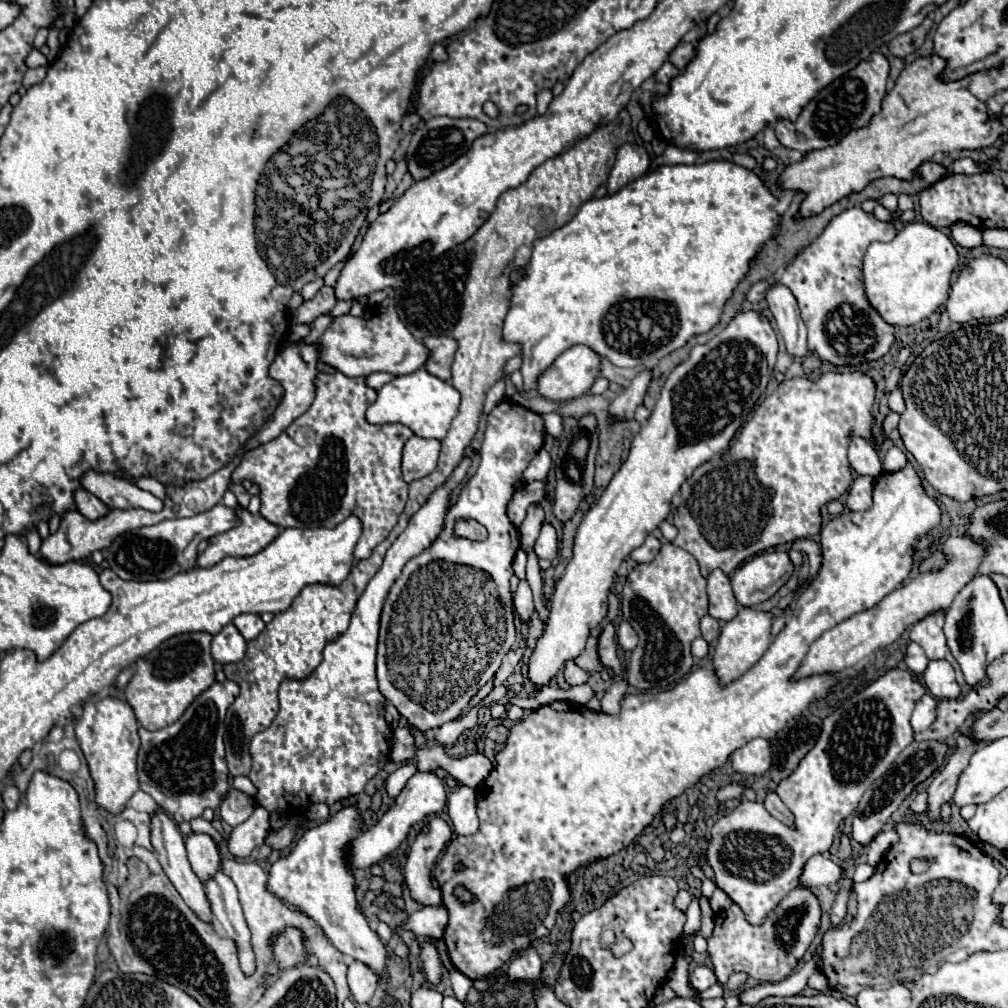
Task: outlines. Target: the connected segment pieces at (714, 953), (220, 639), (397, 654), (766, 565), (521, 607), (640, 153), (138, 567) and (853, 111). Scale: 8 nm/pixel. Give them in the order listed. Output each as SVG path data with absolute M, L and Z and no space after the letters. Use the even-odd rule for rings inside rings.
M795 888L789 896L767 916L761 926L751 926L741 908L733 904L729 910L715 916L715 932L709 938L709 958L713 962L715 976L719 984L725 984L731 972L745 972L747 976L759 982L779 982L787 978L805 950L813 942L817 934L817 926L821 920L821 906L815 894L807 888Z
M227 624L219 634L213 636L211 642L211 654L221 664L239 662L245 656L245 648L247 642L233 624Z
M503 400L499 402L493 412L487 416L489 424L487 424L487 430L485 430L485 440L483 440L483 446L481 446L481 462L479 462L479 468L477 472L469 478L469 482L465 484L465 488L461 490L457 502L449 508L447 512L447 518L445 518L445 530L441 532L441 536L419 556L415 556L413 560L409 560L409 564L403 568L401 576L395 580L387 600L385 600L385 606L383 606L383 614L381 614L381 630L379 630L379 650L377 650L377 682L379 682L379 690L381 694L387 698L387 702L391 702L401 716L407 718L407 722L411 726L415 726L417 730L429 730L429 728L439 728L443 726L445 722L451 722L455 720L463 708L467 708L469 700L477 694L477 690L481 686L487 684L487 680L493 678L493 674L497 672L497 668L501 666L501 660L503 656L513 648L515 640L517 640L517 634L515 634L515 612L513 612L513 596L511 596L511 576L513 576L513 558L519 550L519 530L511 524L511 520L507 518L507 504L515 492L515 484L517 480L521 478L523 470L527 468L527 464L533 460L533 456L541 450L543 446L543 436L545 436L545 426L543 426L543 418L533 412L533 410L527 410L515 402L509 402L509 400ZM465 518L473 518L477 520L479 524L483 524L489 532L489 538L485 542L473 542L469 538L457 538L453 536L453 522L457 520L465 520ZM457 566L471 566L475 570L483 570L483 572L469 572L465 568L457 568Z
M763 552L741 564L733 576L733 592L741 606L755 606L771 598L793 574L787 552Z
M521 580L519 586L517 586L517 592L515 592L515 610L519 614L521 620L529 622L531 614L533 614L533 596L531 596L531 588L527 584L527 580Z
M623 144L617 152L615 166L609 172L607 180L607 194L615 194L625 184L641 178L649 170L651 158L647 150L639 144Z
M215 504L211 510L201 512L193 518L163 520L157 526L137 528L133 532L127 532L127 534L115 538L115 542L109 546L107 564L123 580L137 580L137 582L167 580L179 572L195 568L197 544L203 538L211 538L213 534L215 536L223 534L235 526L239 526L237 508L227 508L223 504Z
M873 52L867 60L857 64L857 68L849 70L845 76L823 88L799 114L797 122L779 120L775 126L777 140L787 146L795 148L799 152L811 152L835 146L839 138L847 136L851 130L865 128L871 118L881 110L883 96L887 94L885 82L889 76L889 62L881 52Z

